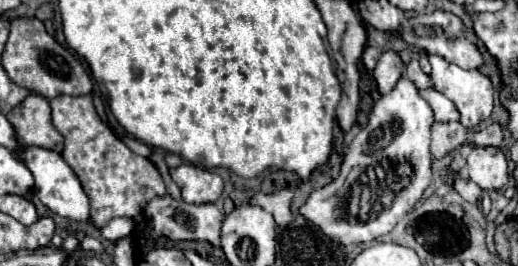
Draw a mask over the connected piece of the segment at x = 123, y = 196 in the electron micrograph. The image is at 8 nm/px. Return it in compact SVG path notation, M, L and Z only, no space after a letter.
M92 93L88 95L60 95L50 101L54 127L64 135L64 161L78 175L84 193L90 199L90 221L96 229L104 227L114 217L136 217L146 203L156 195L166 195L164 181L146 157L134 155L98 117Z

